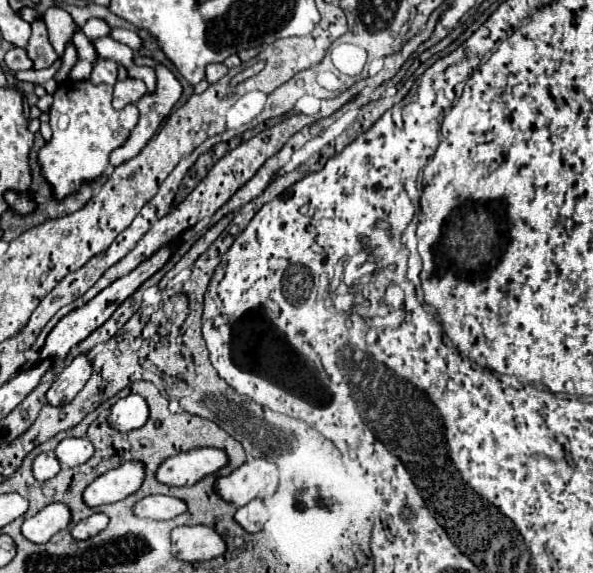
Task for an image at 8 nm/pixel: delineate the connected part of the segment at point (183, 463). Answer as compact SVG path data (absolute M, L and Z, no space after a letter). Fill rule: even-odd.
M213 447L193 449L169 457L157 469L157 479L165 485L195 485L203 477L217 473L227 465L227 453Z

